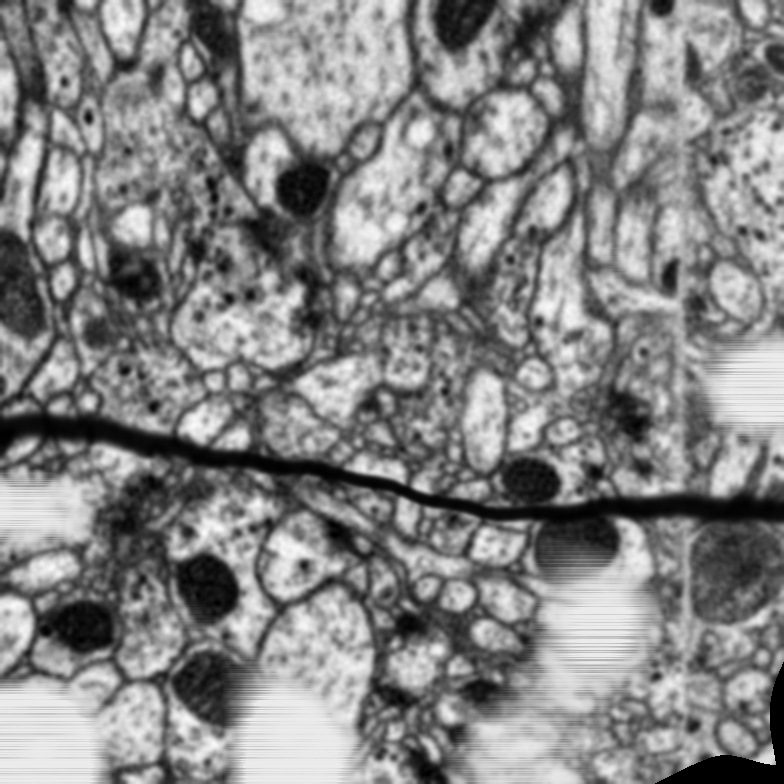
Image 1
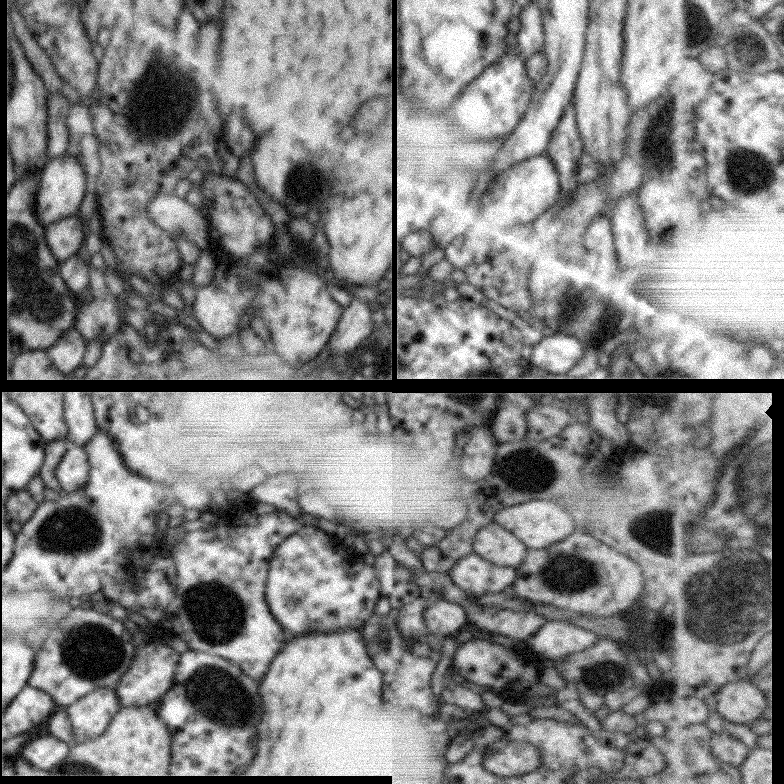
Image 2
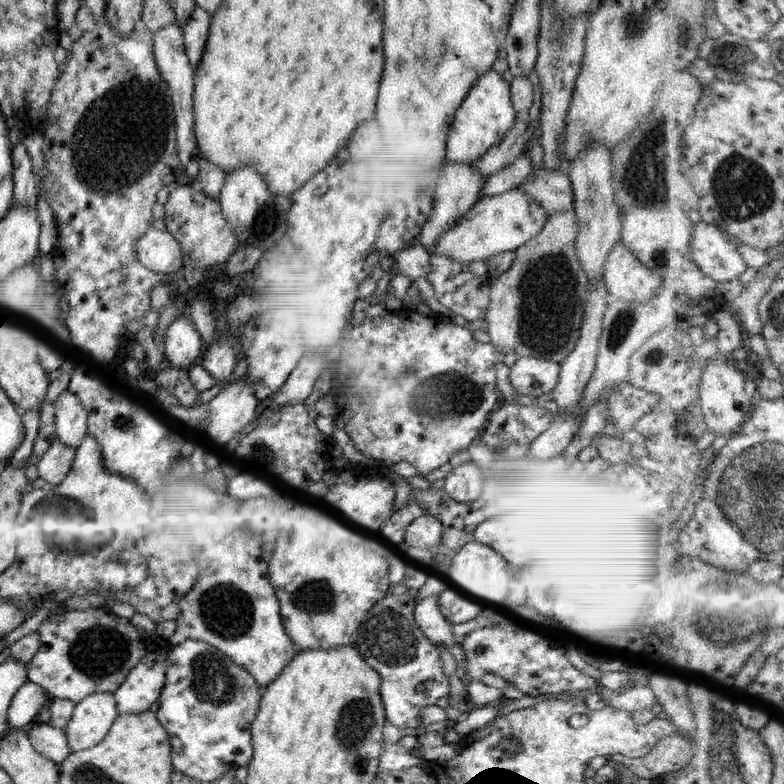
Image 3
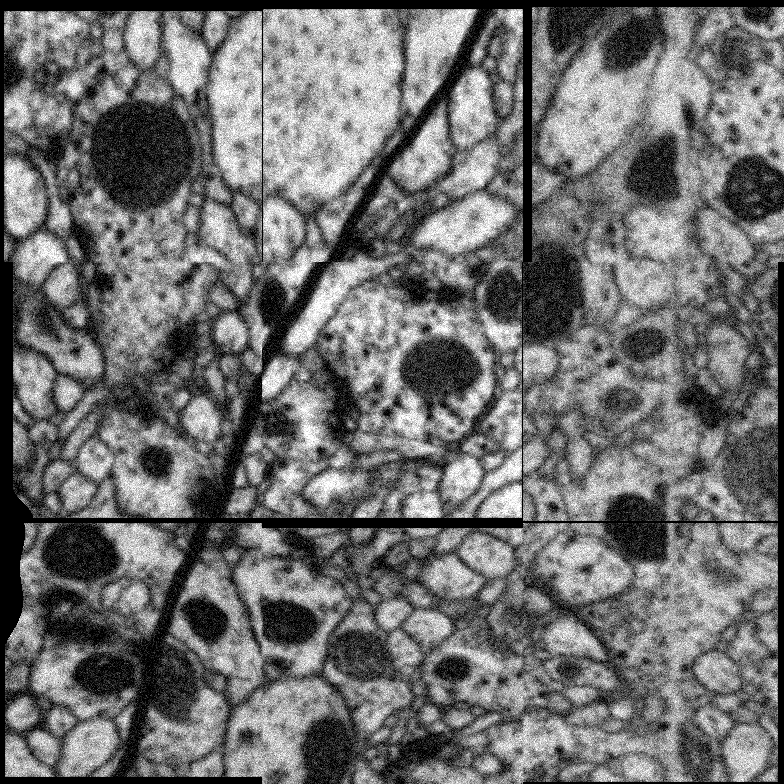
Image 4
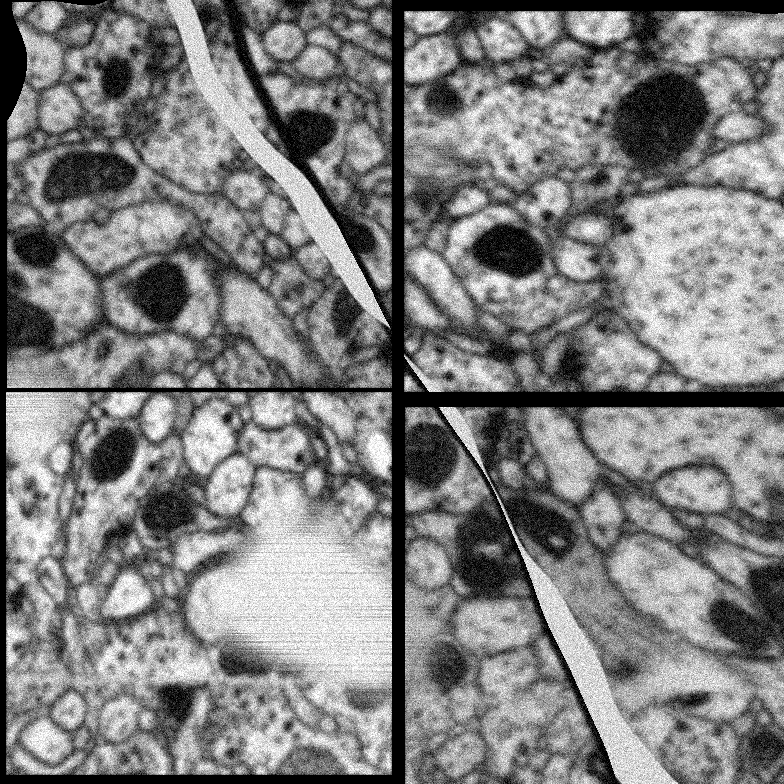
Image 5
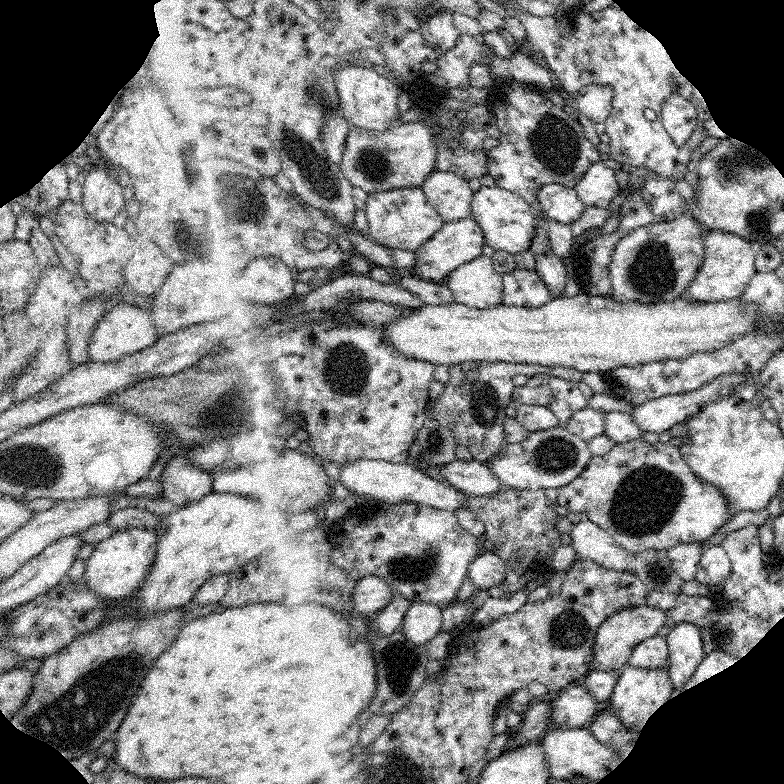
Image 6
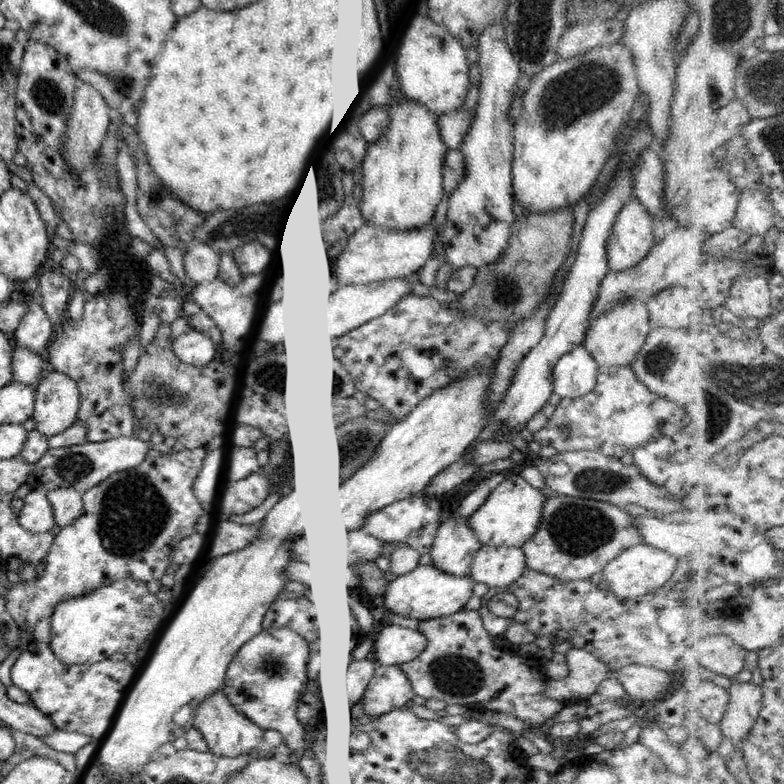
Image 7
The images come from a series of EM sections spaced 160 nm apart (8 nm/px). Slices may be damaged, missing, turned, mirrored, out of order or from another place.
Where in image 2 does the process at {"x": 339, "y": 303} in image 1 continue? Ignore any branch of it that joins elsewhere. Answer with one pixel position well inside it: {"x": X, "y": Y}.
{"x": 354, "y": 327}

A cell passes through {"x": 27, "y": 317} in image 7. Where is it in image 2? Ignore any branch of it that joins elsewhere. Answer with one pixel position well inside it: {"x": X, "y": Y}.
{"x": 65, "y": 238}

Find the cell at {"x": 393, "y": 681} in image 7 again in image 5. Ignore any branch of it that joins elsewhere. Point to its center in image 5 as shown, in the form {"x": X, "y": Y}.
{"x": 124, "y": 397}

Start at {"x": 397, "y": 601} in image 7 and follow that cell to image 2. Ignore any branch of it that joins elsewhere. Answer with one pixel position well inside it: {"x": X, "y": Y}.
{"x": 470, "y": 573}

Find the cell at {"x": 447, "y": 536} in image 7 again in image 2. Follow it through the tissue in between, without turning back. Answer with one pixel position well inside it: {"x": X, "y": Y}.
{"x": 476, "y": 460}

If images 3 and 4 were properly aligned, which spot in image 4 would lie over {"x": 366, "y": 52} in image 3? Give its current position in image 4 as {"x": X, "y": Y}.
{"x": 391, "y": 62}

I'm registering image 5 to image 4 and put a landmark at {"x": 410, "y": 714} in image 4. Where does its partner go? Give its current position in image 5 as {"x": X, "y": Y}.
{"x": 73, "y": 415}

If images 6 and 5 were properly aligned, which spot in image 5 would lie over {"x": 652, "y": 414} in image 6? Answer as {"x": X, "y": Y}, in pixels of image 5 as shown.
{"x": 233, "y": 187}

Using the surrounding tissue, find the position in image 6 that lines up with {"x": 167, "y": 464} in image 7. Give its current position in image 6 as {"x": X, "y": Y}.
{"x": 595, "y": 508}

